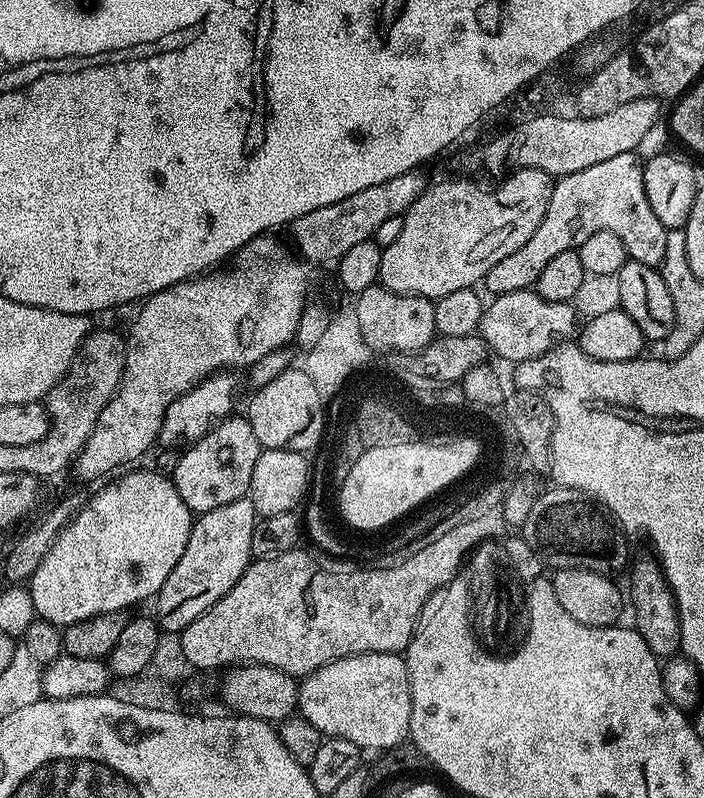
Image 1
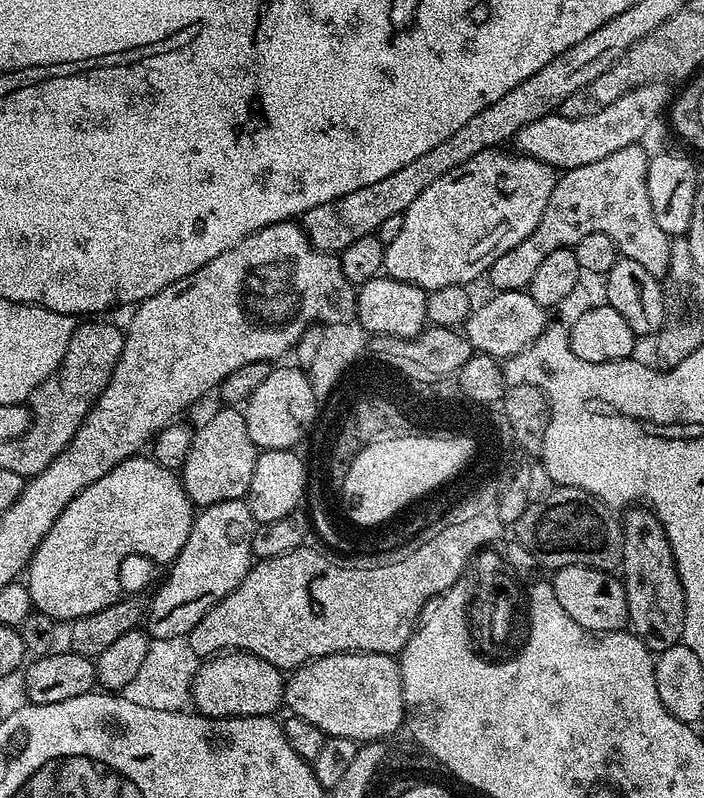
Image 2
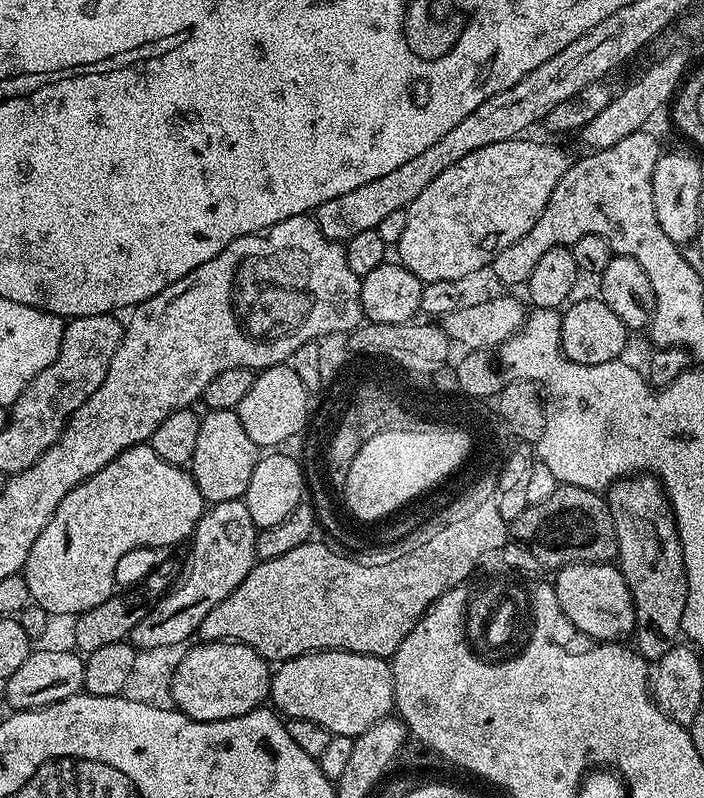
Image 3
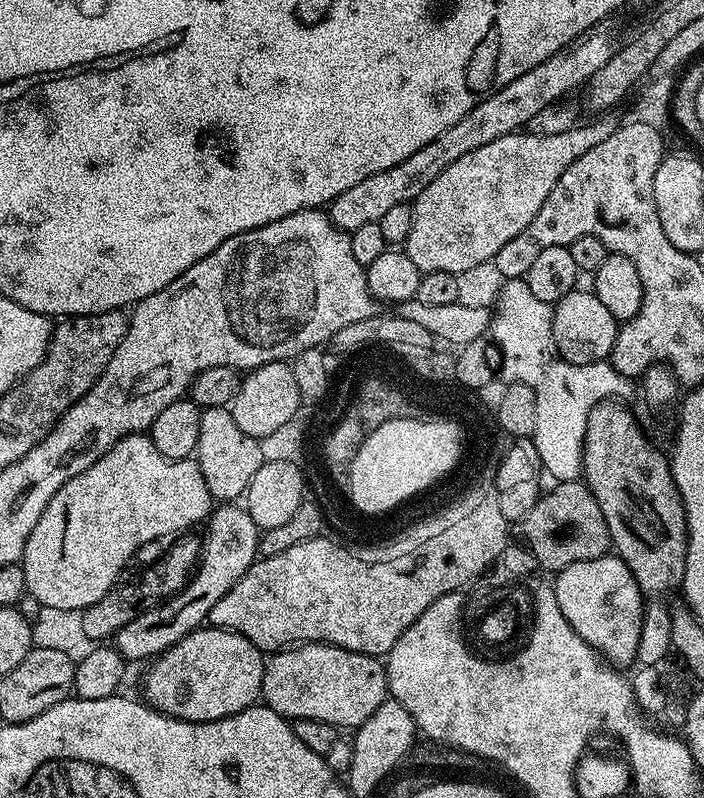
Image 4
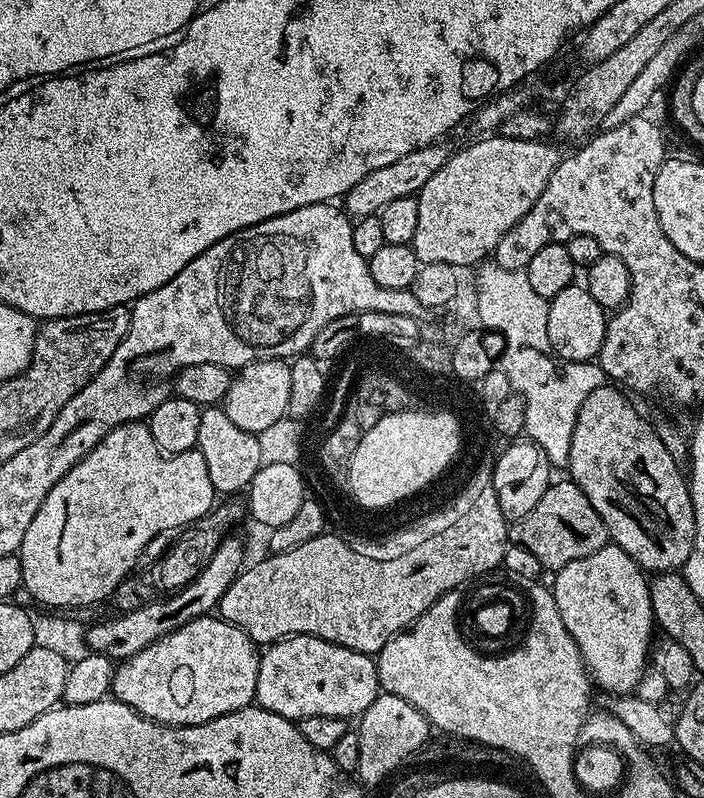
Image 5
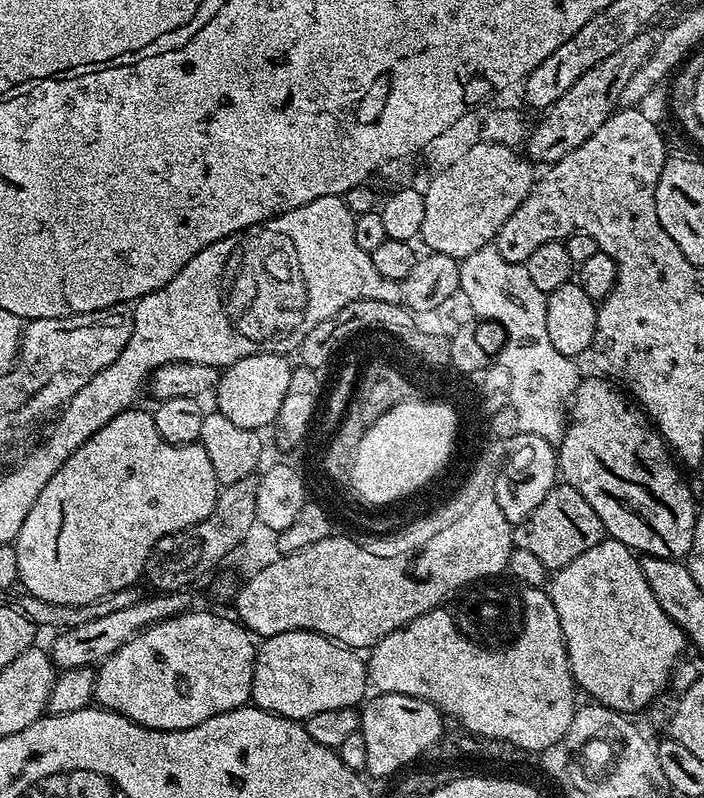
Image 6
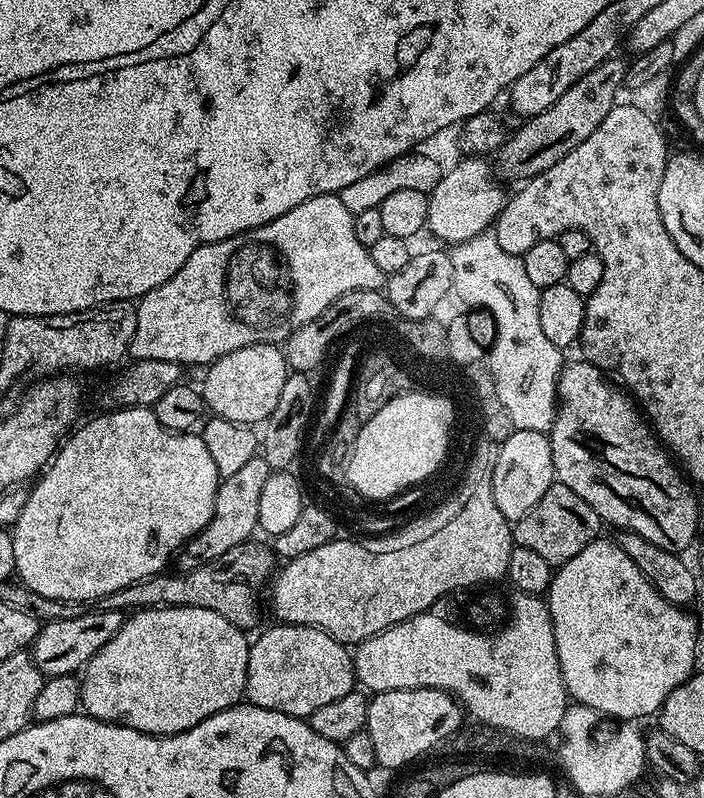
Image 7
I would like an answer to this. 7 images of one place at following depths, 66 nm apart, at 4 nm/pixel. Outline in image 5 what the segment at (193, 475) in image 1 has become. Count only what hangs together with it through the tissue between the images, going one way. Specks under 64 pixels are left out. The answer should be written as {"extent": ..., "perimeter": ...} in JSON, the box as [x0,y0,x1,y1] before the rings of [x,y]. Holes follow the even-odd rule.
{"extent":[196,406,261,494],"perimeter":[[[220,406],[201,407],[196,448],[202,458],[206,458],[206,471],[217,494],[243,493],[260,469],[261,447],[257,433],[242,430]]]}

